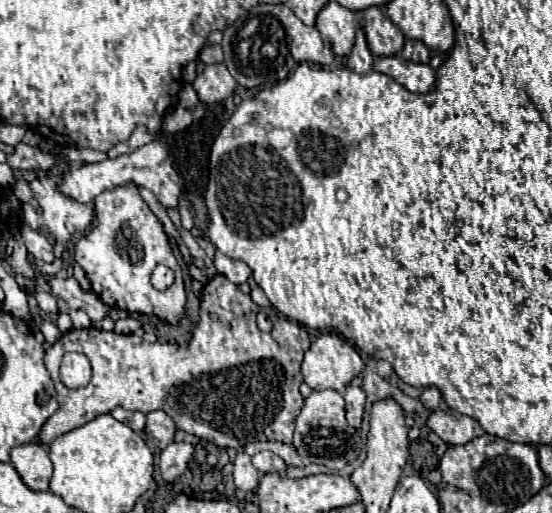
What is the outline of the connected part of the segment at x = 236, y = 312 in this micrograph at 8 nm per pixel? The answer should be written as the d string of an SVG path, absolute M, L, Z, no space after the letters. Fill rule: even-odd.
M214 275L202 289L200 319L194 325L190 343L186 347L180 347L176 343L160 343L160 341L148 343L138 335L118 335L114 331L100 331L94 327L80 329L80 331L70 329L54 345L50 345L44 355L44 365L56 385L60 407L44 423L40 431L40 441L48 445L58 435L72 431L74 427L80 427L98 415L110 413L116 407L124 407L130 411L138 409L142 413L162 409L174 419L178 429L192 433L204 441L210 441L218 447L240 449L246 443L254 443L254 441L292 443L294 423L304 403L298 387L302 383L300 365L306 349L310 347L310 335L300 323L278 317L274 309L268 309L268 313L272 313L274 327L270 333L262 333L256 327L256 315L260 311L262 309L256 303L252 303L250 295L244 295L238 289L238 285L230 283L224 275ZM210 313L218 315L216 321L210 319ZM68 351L86 355L92 365L92 379L82 389L68 389L60 383L58 369L64 353Z

